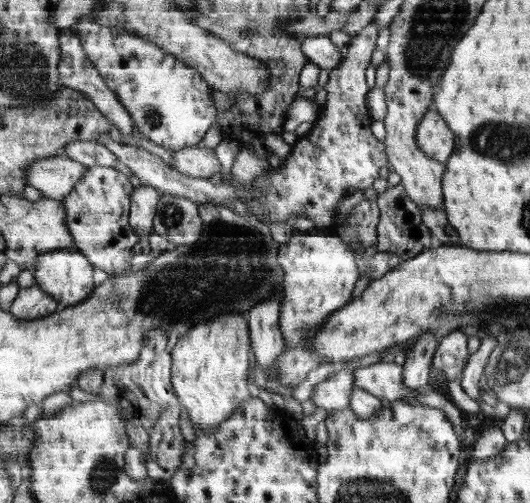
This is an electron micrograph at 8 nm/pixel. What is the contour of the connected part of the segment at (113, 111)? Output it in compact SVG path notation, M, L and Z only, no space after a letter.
M62 29L62 49L64 49L64 63L60 67L62 71L62 83L64 87L72 87L78 89L82 93L88 95L88 99L92 99L96 103L96 107L100 107L100 111L114 121L114 125L120 131L120 137L124 143L128 143L134 137L134 117L132 113L126 109L126 105L118 99L118 93L110 89L110 85L102 79L102 73L94 67L94 63L88 59L88 53L82 45L82 39L78 35L74 35L70 29Z

